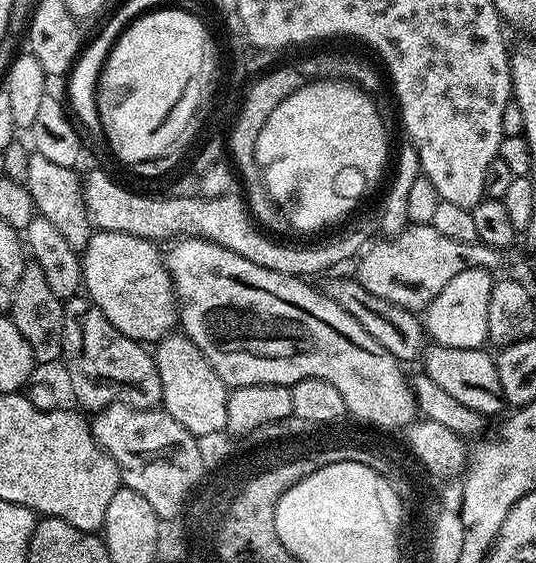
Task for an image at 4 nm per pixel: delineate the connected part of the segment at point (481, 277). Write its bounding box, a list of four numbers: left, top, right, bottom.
[425,266,491,348]

